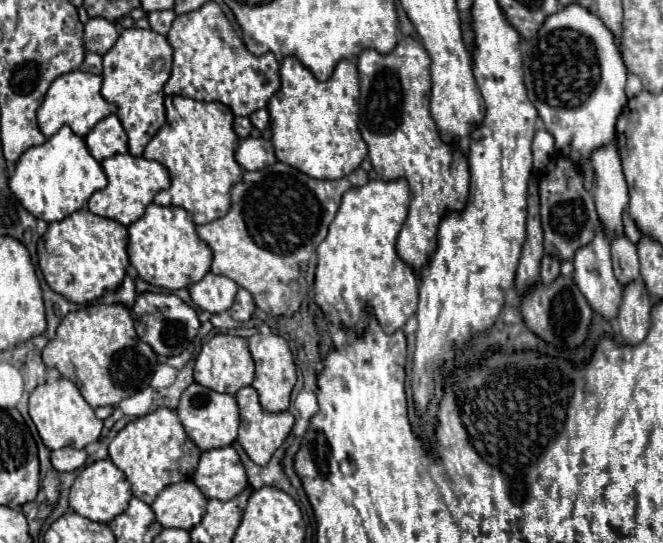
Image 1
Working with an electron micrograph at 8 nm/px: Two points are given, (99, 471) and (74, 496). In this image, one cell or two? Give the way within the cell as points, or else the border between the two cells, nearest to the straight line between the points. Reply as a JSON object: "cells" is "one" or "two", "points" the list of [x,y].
{"cells":"one","points":[[83,478]]}

